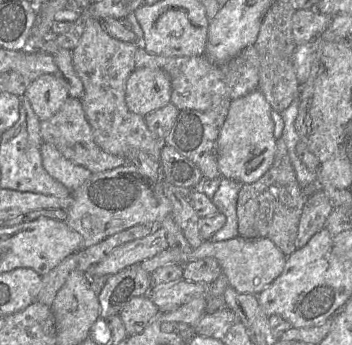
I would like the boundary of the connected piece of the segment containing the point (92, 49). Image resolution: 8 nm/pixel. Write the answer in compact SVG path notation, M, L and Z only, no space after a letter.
M88 17L78 45L71 51L76 74L84 87L79 99L92 128L95 143L106 153L128 159L140 151L160 161L164 140L156 137L147 127L144 116L131 112L125 103L125 86L135 70L135 54L141 46L112 38L103 29L101 20Z

